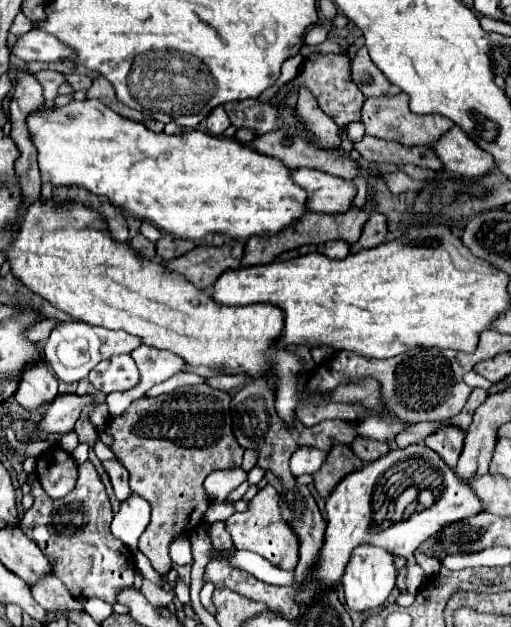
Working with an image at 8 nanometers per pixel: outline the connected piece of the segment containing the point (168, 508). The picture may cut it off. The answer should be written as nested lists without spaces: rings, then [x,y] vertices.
[[[198,384],[188,386],[186,392],[176,390],[158,398],[138,398],[118,418],[108,418],[114,438],[110,450],[128,470],[132,492],[138,492],[152,506],[152,522],[138,538],[138,550],[148,556],[161,575],[172,568],[169,546],[174,538],[200,526],[210,506],[204,478],[214,470],[240,468],[242,464],[244,450],[232,436],[230,400],[228,392]]]

